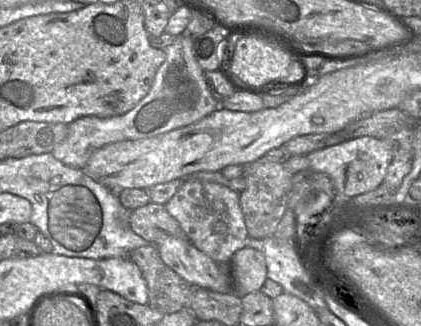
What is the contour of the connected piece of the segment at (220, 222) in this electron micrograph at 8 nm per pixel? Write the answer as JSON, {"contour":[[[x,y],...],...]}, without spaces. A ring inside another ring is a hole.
{"contour":[[[189,177],[184,180],[165,207],[179,222],[188,240],[217,263],[230,262],[236,251],[246,247],[248,231],[239,193],[222,184]]]}

